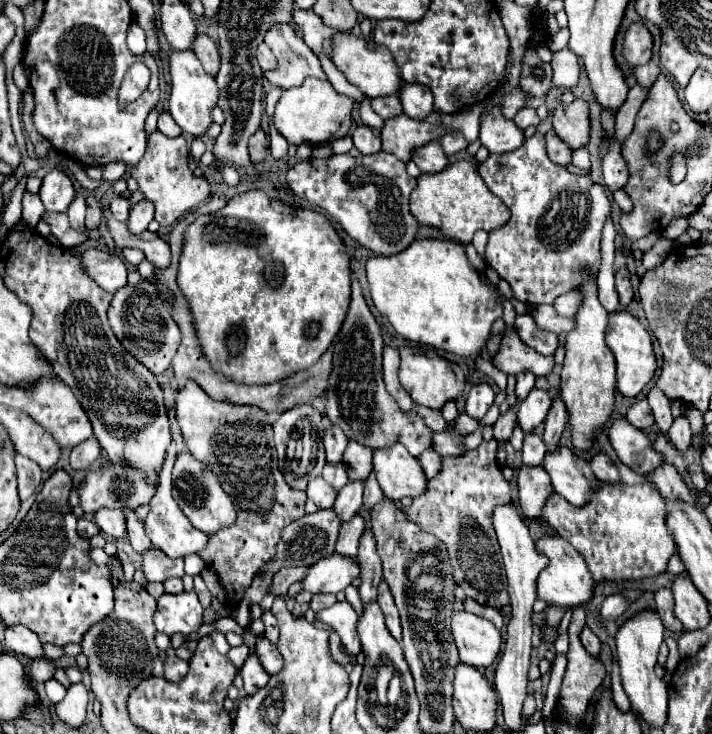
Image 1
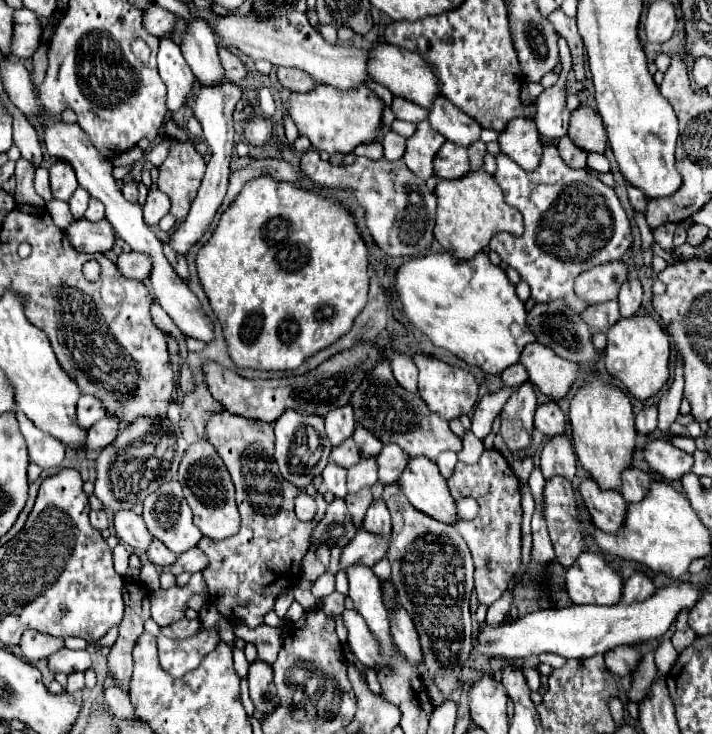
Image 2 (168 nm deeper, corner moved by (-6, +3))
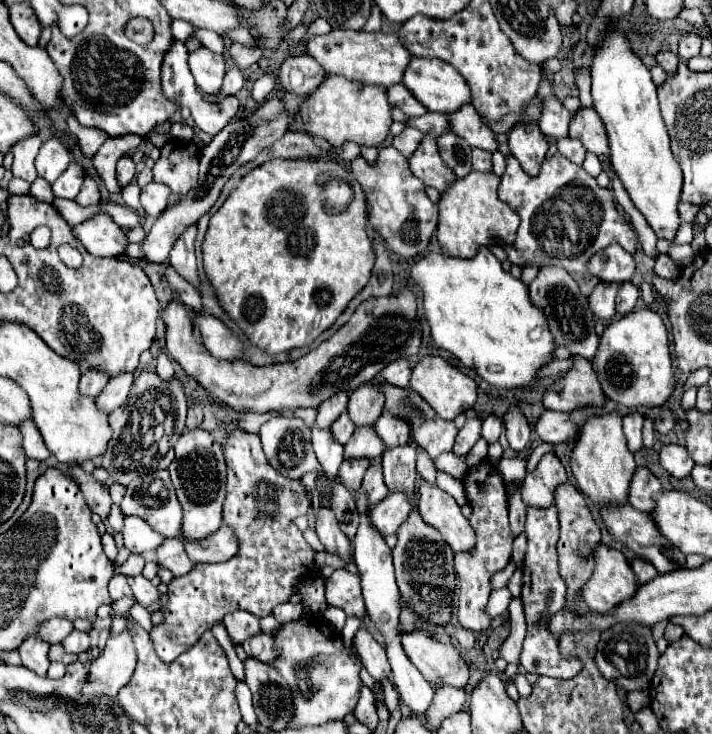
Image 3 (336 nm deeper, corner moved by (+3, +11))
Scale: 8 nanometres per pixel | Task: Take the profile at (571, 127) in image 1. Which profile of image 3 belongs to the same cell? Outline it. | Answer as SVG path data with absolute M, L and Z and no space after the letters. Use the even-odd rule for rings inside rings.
M581 108L571 122L571 138L583 142L583 146L599 158L609 156L609 140L605 140L605 126L593 108Z

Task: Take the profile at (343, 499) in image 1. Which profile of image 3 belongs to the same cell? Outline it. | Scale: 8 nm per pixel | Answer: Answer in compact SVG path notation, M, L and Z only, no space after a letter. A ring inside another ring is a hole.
M355 428L351 440L345 444L345 458L369 458L375 460L383 454L385 446L373 428Z

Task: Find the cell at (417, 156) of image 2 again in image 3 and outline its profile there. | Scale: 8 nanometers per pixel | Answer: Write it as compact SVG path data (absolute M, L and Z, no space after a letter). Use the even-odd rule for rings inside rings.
M425 134L425 140L415 150L415 154L409 158L411 172L423 180L425 186L437 188L441 194L451 186L451 182L457 180L455 172L445 166L445 162L439 156L437 142L429 134Z

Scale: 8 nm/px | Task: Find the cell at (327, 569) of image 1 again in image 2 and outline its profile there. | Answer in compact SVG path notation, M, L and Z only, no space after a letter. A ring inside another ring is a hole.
M358 530L356 536L350 540L350 544L342 550L340 570L346 572L350 564L366 564L368 568L372 568L378 560L386 556L386 550L388 550L386 540L374 534L368 534L366 530Z

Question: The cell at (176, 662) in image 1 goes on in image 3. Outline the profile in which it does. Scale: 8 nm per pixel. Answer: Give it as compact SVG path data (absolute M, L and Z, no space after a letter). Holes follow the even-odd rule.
M237 428L225 438L223 452L227 460L223 524L231 526L239 538L239 552L227 562L197 564L189 574L169 582L163 622L151 630L153 646L163 662L173 662L189 650L225 614L245 610L259 618L269 616L277 604L289 602L289 596L299 590L301 578L321 576L321 570L315 568L317 552L295 526L295 518L309 508L301 482L273 470L255 434Z

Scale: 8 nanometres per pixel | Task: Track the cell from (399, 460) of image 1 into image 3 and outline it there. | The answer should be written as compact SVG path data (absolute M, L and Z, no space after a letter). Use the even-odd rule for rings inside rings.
M421 482L419 514L425 520L425 524L441 532L445 544L449 544L449 548L453 548L455 554L475 550L473 526L461 514L457 502L447 492L439 490L439 486Z

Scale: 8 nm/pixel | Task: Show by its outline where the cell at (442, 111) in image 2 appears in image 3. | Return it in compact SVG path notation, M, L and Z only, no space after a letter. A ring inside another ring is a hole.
M471 104L463 106L461 110L449 114L451 120L451 128L457 136L465 138L473 148L481 148L487 152L497 152L499 144L495 140L495 134L491 132L489 126L485 126L479 118L479 114L475 112L475 108Z

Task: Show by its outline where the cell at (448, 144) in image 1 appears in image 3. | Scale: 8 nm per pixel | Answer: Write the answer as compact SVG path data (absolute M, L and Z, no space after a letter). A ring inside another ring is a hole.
M475 148L475 150L473 150L473 170L479 170L479 172L491 172L491 168L493 168L491 152L485 152L485 150Z

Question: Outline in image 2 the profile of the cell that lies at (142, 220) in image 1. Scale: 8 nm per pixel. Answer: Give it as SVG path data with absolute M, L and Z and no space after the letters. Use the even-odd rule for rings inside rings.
M150 188L148 198L146 198L142 210L144 210L146 224L154 226L154 224L160 222L162 216L168 214L168 210L170 210L170 198L164 192L160 192L158 188Z

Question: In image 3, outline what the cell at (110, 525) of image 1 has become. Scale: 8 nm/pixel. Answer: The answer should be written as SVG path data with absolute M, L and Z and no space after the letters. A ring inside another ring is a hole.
M137 516L125 518L123 538L125 538L125 548L135 554L151 552L165 542L165 536L161 536L159 532L153 532L153 528L149 528L149 524L145 524L145 520Z

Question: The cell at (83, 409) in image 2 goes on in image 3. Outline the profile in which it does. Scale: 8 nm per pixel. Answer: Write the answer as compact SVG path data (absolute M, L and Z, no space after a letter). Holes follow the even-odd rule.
M89 370L81 376L81 384L79 384L79 390L83 396L91 396L95 398L103 388L105 384L109 382L109 374L105 372L99 372L99 370Z

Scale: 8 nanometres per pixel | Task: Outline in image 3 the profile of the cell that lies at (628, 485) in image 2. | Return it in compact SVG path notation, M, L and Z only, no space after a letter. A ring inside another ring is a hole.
M637 468L629 488L629 504L643 512L653 512L653 494L663 492L661 482L647 470Z

